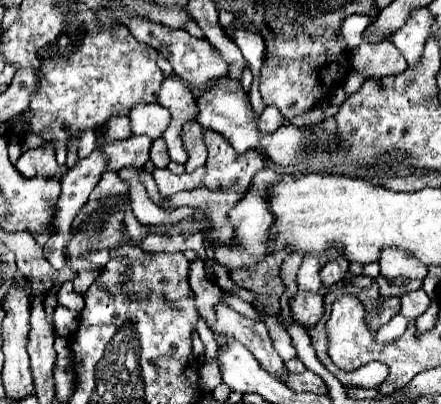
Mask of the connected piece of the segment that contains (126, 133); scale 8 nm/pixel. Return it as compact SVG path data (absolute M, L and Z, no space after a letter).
M114 117L114 119L108 121L108 125L104 127L104 133L108 135L110 141L122 141L122 139L132 137L130 119L128 119L128 117Z

